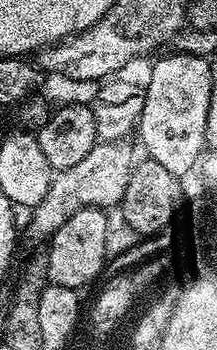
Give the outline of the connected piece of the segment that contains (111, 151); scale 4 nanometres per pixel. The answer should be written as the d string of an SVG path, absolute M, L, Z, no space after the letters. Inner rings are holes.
M127 141L117 143L96 142L93 149L77 165L64 171L52 174L51 183L48 185L44 199L30 212L31 220L27 223L27 235L33 242L39 243L50 240L51 236L77 213L86 207L114 208L122 204L125 185L131 176L133 158L131 147Z

